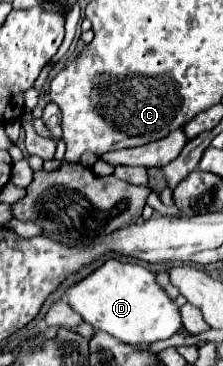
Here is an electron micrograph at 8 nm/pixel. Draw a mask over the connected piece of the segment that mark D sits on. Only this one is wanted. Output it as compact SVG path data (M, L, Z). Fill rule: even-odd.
M107 259L91 275L71 285L65 291L65 301L83 317L85 323L129 345L169 339L181 327L179 307L157 285L155 275L137 263Z

